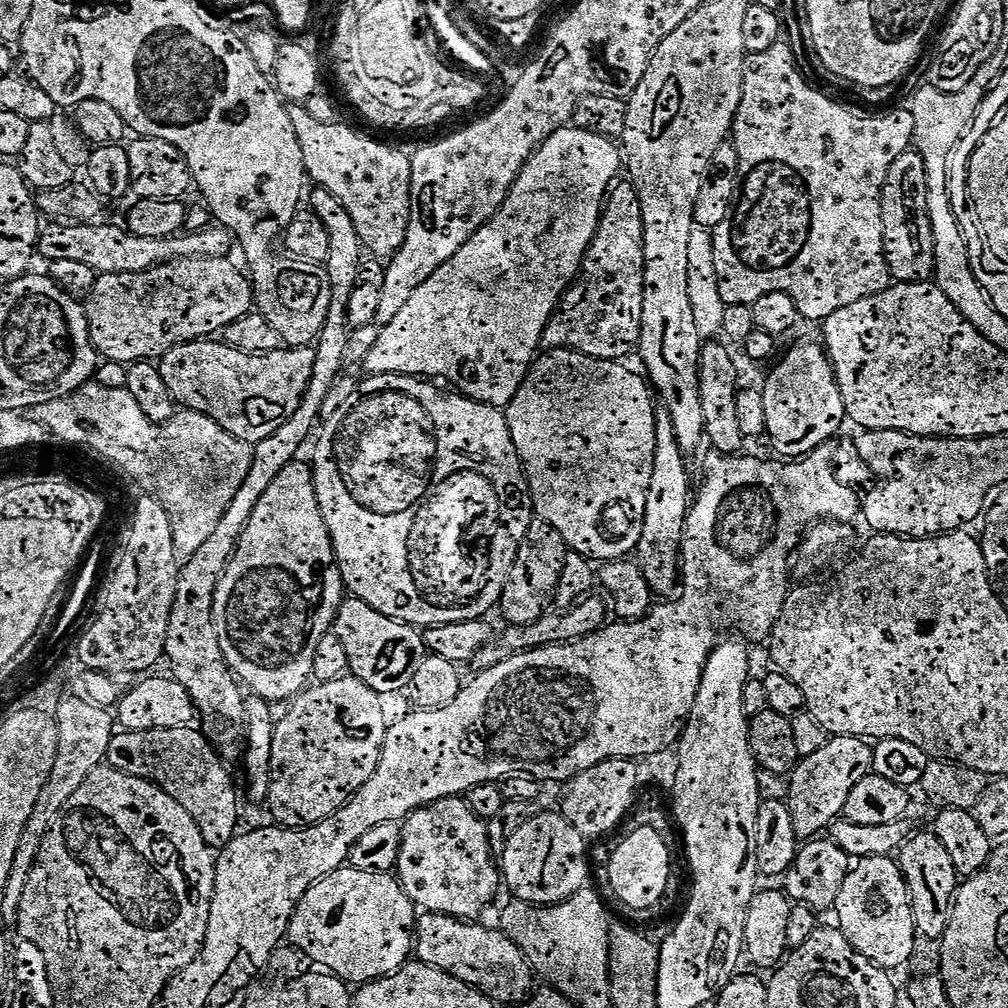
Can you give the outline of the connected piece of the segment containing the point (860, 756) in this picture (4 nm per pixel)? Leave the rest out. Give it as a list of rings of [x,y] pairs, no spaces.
[[[833,736],[825,741],[792,769],[786,800],[792,806],[809,804],[814,811],[824,812],[825,821],[831,822],[843,813],[850,790],[872,772],[873,745],[859,736]]]

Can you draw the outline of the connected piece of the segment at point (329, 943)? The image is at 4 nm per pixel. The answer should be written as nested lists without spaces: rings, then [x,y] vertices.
[[[345,866],[329,876],[323,876],[298,902],[288,927],[287,939],[291,947],[300,949],[313,965],[327,970],[333,976],[352,986],[393,976],[409,963],[414,952],[414,933],[418,909],[404,892],[399,879],[392,872],[367,872]]]

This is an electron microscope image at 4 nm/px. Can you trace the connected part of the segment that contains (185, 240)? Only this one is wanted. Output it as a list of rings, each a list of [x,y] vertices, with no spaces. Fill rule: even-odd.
[[[56,222],[53,228],[45,227],[40,234],[38,245],[39,255],[45,256],[48,262],[71,258],[74,262],[86,262],[96,273],[110,274],[137,274],[139,271],[148,271],[159,264],[171,260],[194,258],[231,257],[234,252],[234,237],[231,232],[219,226],[204,228],[201,232],[192,232],[189,236],[177,234],[170,238],[138,238],[138,234],[129,232],[123,227],[111,228],[101,222]]]

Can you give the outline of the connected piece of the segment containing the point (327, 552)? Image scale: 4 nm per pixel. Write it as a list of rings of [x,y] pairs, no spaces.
[[[300,463],[286,466],[286,470],[270,482],[270,490],[262,494],[258,506],[254,506],[254,514],[250,514],[250,522],[214,594],[214,630],[218,634],[218,646],[222,646],[224,661],[249,693],[269,702],[291,701],[309,687],[316,651],[324,635],[333,631],[340,606],[346,599],[332,539],[318,506],[311,467]]]

